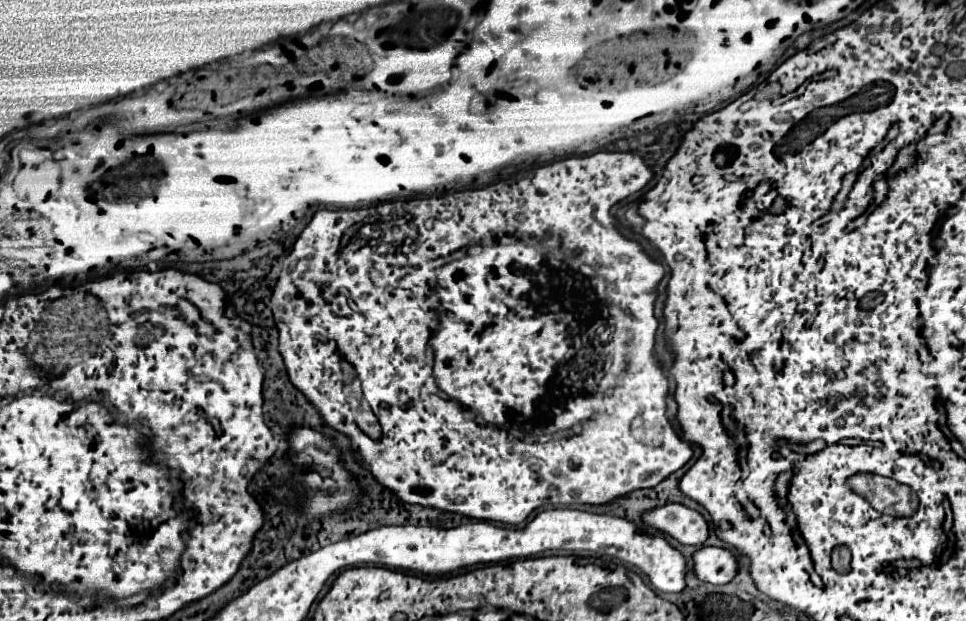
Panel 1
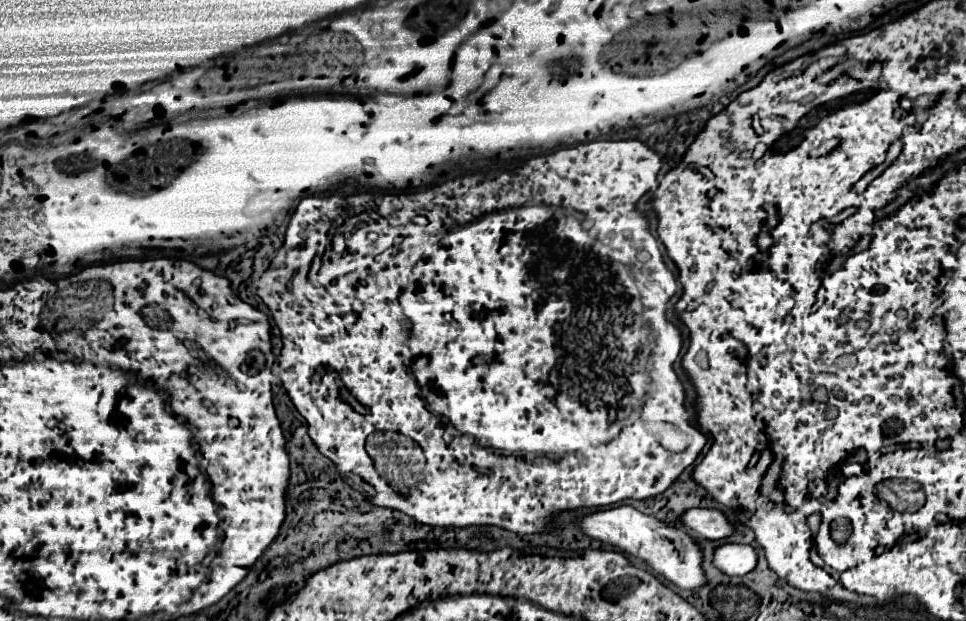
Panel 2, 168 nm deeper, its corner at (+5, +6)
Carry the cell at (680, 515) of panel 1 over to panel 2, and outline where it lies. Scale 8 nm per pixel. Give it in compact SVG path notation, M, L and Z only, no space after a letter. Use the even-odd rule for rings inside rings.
M692 508L682 514L682 522L708 540L722 540L734 534L730 520L714 508Z

